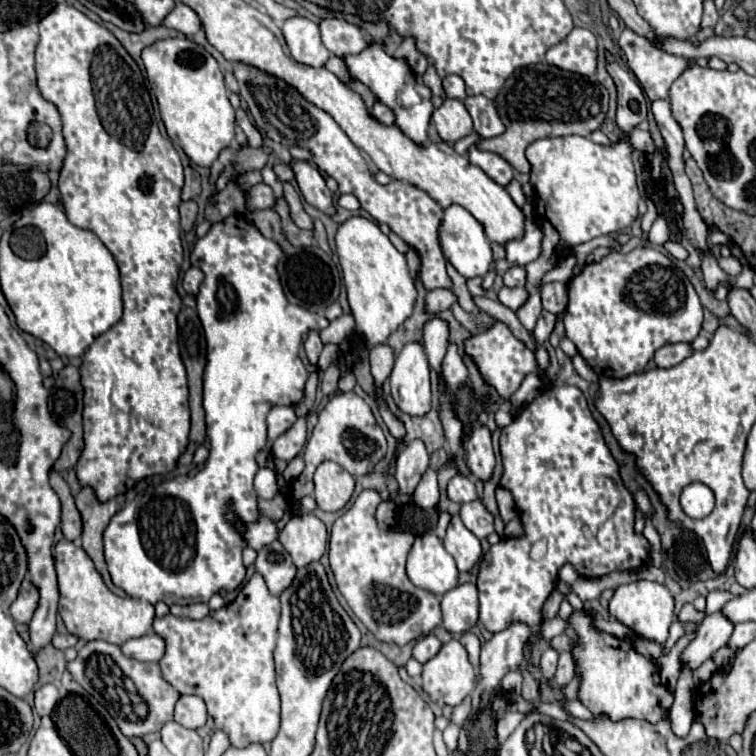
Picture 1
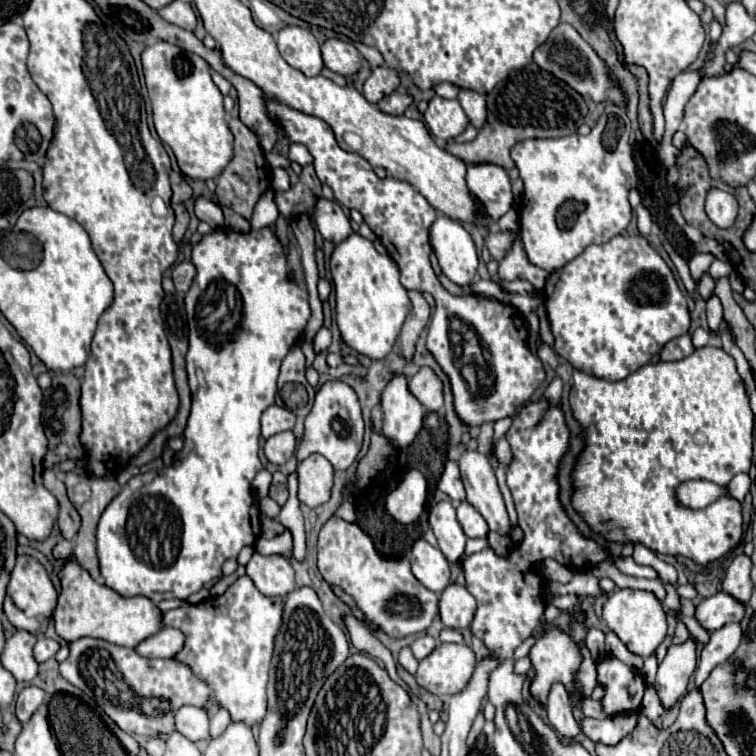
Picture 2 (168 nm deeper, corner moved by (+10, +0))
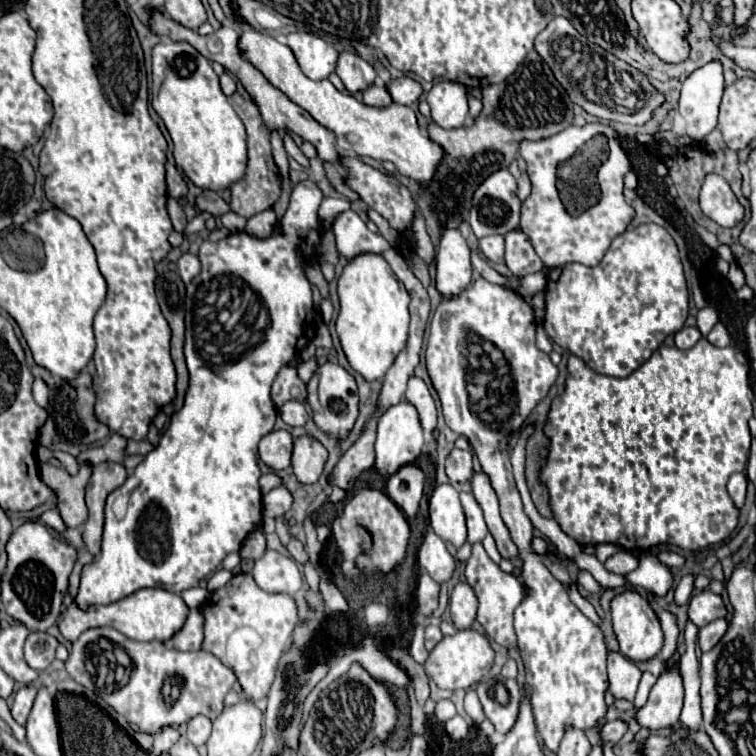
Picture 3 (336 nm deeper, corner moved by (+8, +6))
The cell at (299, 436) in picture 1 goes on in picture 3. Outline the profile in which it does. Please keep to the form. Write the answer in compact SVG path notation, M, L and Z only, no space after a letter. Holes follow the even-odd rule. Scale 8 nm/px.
M271 431L259 443L259 457L265 465L275 471L281 471L291 465L293 453L293 435L289 431Z

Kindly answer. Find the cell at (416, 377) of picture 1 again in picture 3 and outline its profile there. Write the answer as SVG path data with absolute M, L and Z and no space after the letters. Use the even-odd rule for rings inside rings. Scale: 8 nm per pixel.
M401 401L399 405L391 405L391 409L383 411L377 423L377 441L375 441L375 467L387 477L393 475L399 467L413 463L423 451L423 429L419 425L419 413L415 405L409 401Z

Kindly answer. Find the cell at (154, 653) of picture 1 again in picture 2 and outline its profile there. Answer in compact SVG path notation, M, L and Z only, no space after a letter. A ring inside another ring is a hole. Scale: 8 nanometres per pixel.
M163 627L157 635L153 635L153 639L145 639L145 643L139 643L137 651L141 651L141 655L149 659L153 657L173 659L183 649L183 645L185 645L185 635L179 629Z

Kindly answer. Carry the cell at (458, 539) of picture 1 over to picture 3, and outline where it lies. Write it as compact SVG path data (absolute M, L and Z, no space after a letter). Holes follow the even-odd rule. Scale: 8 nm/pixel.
M439 485L431 499L429 499L429 525L433 519L433 531L453 543L455 547L461 547L467 541L467 527L465 527L465 513L459 503L459 493L453 485Z

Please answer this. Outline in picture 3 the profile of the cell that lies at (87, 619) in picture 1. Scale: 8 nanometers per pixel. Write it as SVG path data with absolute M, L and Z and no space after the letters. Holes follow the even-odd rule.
M139 589L133 595L119 599L111 605L91 605L89 609L79 609L75 601L65 609L63 617L59 619L59 631L65 639L75 641L83 631L91 627L113 627L119 633L127 635L135 641L165 641L169 639L177 629L181 629L183 621L187 617L187 605L183 599L175 593L169 593L165 589Z

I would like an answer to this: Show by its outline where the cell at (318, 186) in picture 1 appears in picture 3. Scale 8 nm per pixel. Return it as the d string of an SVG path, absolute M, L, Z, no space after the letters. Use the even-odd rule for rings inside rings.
M351 209L333 219L333 235L337 251L347 259L353 259L359 253L383 253L391 249L389 241L381 233L369 231L365 221Z

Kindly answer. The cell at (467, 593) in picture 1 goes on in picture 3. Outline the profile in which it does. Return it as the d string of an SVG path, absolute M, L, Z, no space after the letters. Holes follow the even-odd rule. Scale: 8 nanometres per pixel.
M457 583L449 597L449 609L451 609L453 625L457 629L469 629L477 613L475 591L467 583Z

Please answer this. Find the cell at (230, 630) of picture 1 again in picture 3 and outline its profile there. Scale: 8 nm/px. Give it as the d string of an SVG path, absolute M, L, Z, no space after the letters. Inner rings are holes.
M239 573L225 587L209 593L201 605L201 615L205 619L205 639L201 649L219 657L219 661L237 675L247 701L267 697L281 651L297 625L295 599L287 593L267 593L257 587L251 573Z

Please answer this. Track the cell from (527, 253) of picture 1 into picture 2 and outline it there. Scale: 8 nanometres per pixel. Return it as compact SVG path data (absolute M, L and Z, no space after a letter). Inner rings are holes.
M491 231L485 239L485 245L489 249L489 255L495 261L501 261L505 257L505 251L509 251L509 247L513 245L515 233L501 233L501 231Z

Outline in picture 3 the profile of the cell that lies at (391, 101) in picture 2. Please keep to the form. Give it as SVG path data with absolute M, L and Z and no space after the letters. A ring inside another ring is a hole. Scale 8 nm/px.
M399 77L399 79L393 79L389 85L387 85L391 97L395 103L399 105L413 105L417 103L419 95L423 93L421 85L417 81L413 81L411 77Z

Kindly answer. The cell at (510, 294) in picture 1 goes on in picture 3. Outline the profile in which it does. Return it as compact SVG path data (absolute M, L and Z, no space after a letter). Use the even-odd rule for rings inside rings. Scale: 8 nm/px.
M543 271L531 273L531 275L527 275L527 277L523 279L523 287L527 289L529 297L533 297L535 293L541 293L541 291L545 289L545 283L547 283L547 279L545 279L545 273L543 273Z

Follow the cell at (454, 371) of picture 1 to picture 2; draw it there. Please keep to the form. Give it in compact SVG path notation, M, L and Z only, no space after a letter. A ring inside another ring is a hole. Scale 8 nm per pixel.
M421 367L415 377L409 381L409 391L419 399L423 409L429 413L437 413L443 407L443 391L441 381L429 367Z

